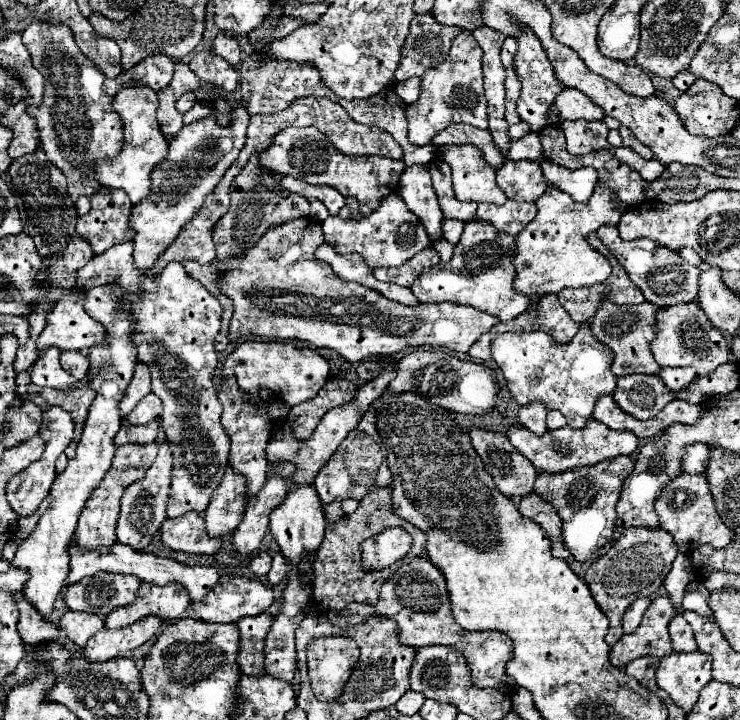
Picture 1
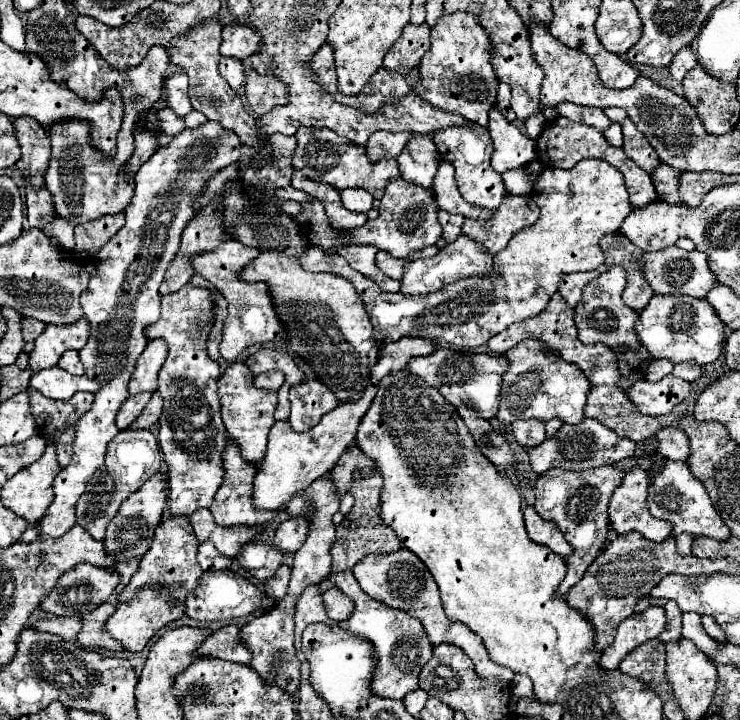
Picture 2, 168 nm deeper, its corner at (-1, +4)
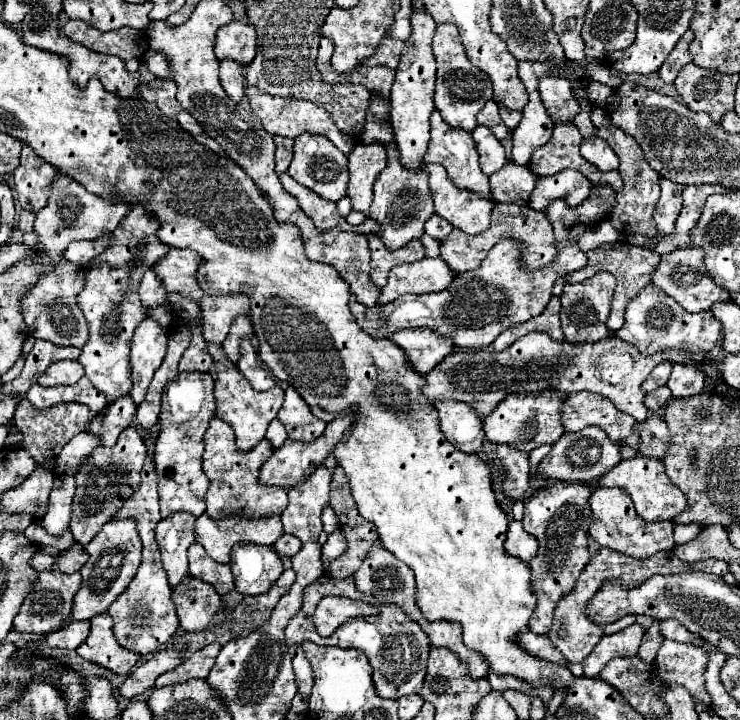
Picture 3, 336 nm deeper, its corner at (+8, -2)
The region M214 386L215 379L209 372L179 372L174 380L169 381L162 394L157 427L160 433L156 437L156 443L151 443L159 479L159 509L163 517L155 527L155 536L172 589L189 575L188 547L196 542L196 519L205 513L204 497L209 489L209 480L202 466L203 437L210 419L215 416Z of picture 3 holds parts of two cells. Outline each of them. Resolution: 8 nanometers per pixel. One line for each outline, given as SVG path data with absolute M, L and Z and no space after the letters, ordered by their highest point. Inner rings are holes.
M179 372L169 381L161 400L161 412L156 437L152 442L155 471L159 479L157 491L161 517L185 512L198 516L205 513L204 497L209 489L209 480L204 474L204 433L210 419L215 416L215 379L209 372Z
M180 512L162 518L155 527L161 561L173 589L189 575L188 547L196 542L195 515Z

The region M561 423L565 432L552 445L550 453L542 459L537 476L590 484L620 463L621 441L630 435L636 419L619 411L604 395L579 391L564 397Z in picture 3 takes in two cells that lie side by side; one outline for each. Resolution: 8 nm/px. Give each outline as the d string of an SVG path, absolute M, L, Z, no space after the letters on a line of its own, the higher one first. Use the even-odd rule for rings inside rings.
M579 391L579 393L564 397L561 423L565 433L582 431L582 429L590 426L600 427L611 441L621 444L622 439L628 437L632 432L636 419L623 413L623 411L619 411L614 403L604 395L594 394L590 391Z
M590 426L574 433L564 432L562 437L552 445L550 453L542 459L537 469L537 476L590 484L618 465L620 460L622 460L621 444L611 441L600 427Z

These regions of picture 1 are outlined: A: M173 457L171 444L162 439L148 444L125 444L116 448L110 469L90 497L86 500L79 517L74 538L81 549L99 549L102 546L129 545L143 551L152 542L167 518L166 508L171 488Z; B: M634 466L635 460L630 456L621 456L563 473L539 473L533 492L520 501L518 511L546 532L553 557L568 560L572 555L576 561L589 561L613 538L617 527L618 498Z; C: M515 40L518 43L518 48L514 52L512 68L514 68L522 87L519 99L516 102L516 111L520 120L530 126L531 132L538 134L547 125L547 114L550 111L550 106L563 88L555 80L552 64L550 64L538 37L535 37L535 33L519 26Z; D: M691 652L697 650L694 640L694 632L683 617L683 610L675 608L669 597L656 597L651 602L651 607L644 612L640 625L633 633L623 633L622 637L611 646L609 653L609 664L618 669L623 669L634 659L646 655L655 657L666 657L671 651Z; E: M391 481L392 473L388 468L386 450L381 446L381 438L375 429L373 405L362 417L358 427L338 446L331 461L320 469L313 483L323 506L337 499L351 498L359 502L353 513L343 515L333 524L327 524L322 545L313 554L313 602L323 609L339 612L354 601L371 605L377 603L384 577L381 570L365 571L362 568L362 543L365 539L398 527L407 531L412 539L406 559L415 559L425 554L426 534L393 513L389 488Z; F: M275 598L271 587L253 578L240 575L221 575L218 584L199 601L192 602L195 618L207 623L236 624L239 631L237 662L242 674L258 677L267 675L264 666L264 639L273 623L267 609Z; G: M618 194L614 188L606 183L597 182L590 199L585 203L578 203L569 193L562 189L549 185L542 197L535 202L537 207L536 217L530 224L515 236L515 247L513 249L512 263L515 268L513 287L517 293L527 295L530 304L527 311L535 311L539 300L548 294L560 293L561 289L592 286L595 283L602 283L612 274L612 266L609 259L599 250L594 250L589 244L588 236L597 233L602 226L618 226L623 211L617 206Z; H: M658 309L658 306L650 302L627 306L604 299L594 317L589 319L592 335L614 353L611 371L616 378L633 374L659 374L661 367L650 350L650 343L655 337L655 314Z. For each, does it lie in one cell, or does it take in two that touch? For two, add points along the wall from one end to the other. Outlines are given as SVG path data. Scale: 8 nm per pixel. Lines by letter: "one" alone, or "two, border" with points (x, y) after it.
A: two, border (159, 441), (153, 463), (140, 480), (132, 483), (123, 492), (114, 529), (116, 541)
B: two, border (532, 492), (536, 492), (558, 515), (561, 522), (561, 539), (571, 554)
C: one
D: two, border (678, 608), (667, 624), (669, 639), (673, 649)
E: two, border (388, 487), (373, 485), (359, 501)
F: two, border (266, 612), (253, 616), (243, 616), (236, 623)
G: one
H: one

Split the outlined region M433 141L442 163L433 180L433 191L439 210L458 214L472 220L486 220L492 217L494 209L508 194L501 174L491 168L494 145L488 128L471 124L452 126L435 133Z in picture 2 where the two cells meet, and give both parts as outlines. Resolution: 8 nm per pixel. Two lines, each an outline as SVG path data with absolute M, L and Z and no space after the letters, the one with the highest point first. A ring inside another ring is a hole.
M474 123L468 126L452 126L435 133L433 141L442 161L449 161L453 165L457 188L464 201L480 208L497 209L508 192L501 174L491 168L494 145L488 128Z
M442 161L433 180L433 191L439 210L458 214L472 220L486 220L494 210L476 207L464 201L454 176L454 167L449 161Z

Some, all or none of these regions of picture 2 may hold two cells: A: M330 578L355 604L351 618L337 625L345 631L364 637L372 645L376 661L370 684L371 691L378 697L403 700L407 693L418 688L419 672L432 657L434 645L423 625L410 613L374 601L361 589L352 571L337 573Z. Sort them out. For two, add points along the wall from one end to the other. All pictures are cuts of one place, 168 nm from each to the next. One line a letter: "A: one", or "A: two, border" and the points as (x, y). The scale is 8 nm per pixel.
A: one

